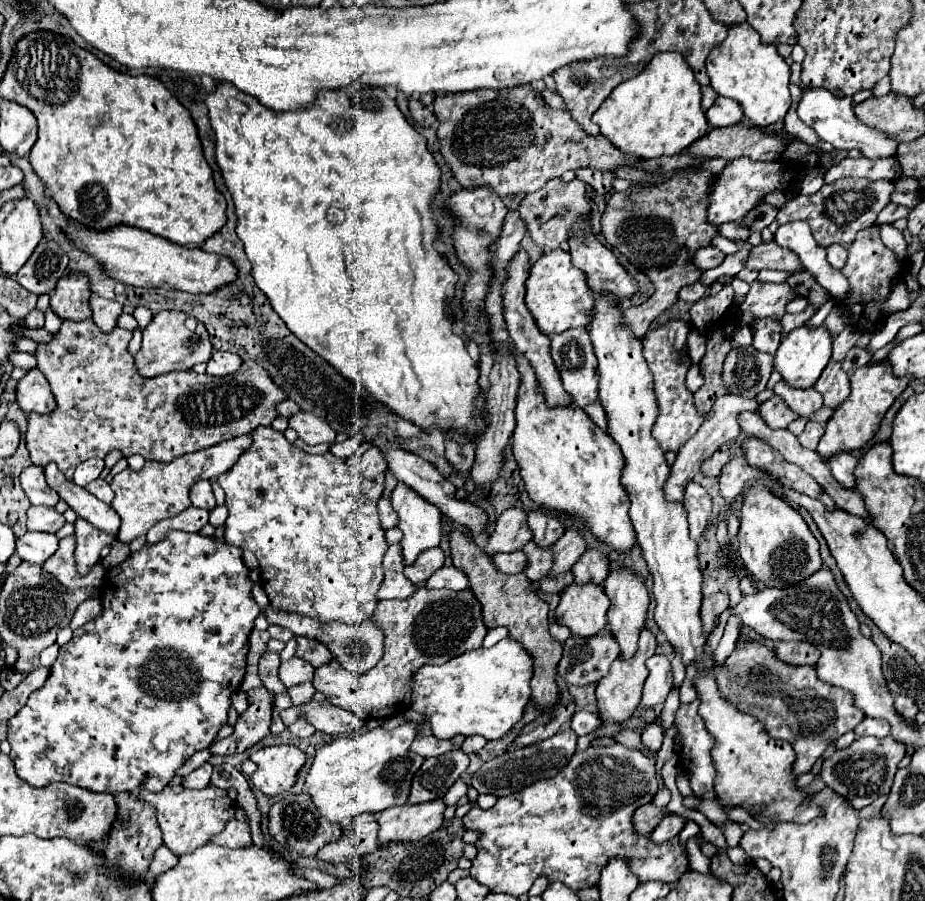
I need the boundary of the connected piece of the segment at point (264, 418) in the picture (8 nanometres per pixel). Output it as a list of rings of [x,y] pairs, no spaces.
[[[93,320],[83,322],[63,322],[57,334],[51,334],[49,342],[37,344],[37,368],[45,374],[57,408],[49,414],[27,414],[27,450],[33,464],[47,466],[55,462],[59,470],[77,468],[79,462],[87,458],[105,458],[109,450],[117,448],[123,456],[141,454],[145,460],[171,462],[187,452],[197,452],[211,448],[223,440],[231,440],[249,434],[257,426],[269,426],[275,418],[275,404],[285,400],[283,390],[273,384],[267,370],[255,362],[243,362],[239,372],[223,378],[213,378],[209,374],[197,374],[193,370],[169,372],[157,378],[143,378],[135,372],[133,356],[127,352],[127,344],[133,338],[131,330],[115,326],[111,332],[101,332]]]

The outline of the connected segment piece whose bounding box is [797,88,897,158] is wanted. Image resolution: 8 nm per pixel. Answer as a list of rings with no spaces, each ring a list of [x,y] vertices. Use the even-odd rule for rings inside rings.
[[[805,88],[797,106],[799,118],[811,126],[819,138],[839,150],[849,150],[849,148],[859,148],[867,158],[883,158],[883,156],[895,156],[897,144],[889,136],[883,136],[881,132],[867,128],[861,124],[855,114],[853,114],[853,104],[851,98],[835,94],[827,88]]]

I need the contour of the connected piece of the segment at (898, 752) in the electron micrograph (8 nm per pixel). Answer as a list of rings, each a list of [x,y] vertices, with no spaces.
[[[873,736],[857,738],[849,748],[837,750],[829,758],[823,760],[821,778],[837,794],[845,796],[853,808],[863,808],[863,806],[869,806],[879,796],[889,794],[897,766],[903,760],[903,756],[905,756],[905,746],[895,742],[891,736],[887,736],[887,738],[873,738]]]

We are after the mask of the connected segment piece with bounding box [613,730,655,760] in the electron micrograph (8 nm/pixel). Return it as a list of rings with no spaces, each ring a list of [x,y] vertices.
[[[621,730],[621,732],[619,732],[617,736],[613,736],[613,738],[615,738],[617,742],[621,742],[621,744],[625,744],[627,748],[641,748],[649,758],[655,760],[655,752],[643,744],[639,732],[633,732],[633,730]]]

